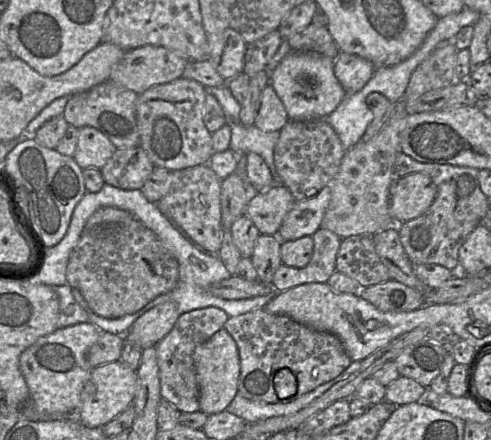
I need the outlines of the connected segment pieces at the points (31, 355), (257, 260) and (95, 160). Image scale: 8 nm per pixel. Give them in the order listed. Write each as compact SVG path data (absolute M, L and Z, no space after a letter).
M92 323L60 328L39 338L21 354L19 366L29 389L29 401L39 413L77 417L82 393L93 369L88 361L88 352L100 334L101 331Z
M260 234L256 240L250 259L257 272L258 280L264 284L271 285L274 273L282 264L281 242L277 235Z
M95 128L78 129L77 144L72 156L82 169L101 169L114 154L116 148L109 139Z

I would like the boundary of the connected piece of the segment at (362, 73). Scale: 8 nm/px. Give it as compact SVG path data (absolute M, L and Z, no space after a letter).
M339 52L334 62L334 74L346 95L363 88L375 72L373 64L355 54Z

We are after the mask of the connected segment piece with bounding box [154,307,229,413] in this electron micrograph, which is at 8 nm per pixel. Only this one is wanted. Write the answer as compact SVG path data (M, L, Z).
M217 307L200 308L181 314L171 331L154 346L159 367L161 398L169 401L180 412L199 411L199 386L193 352L198 345L222 329L228 318L227 313Z

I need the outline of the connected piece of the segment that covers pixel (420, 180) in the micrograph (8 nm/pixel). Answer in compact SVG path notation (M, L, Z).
M411 173L394 181L390 193L389 212L397 224L422 215L433 203L437 187L423 173Z

